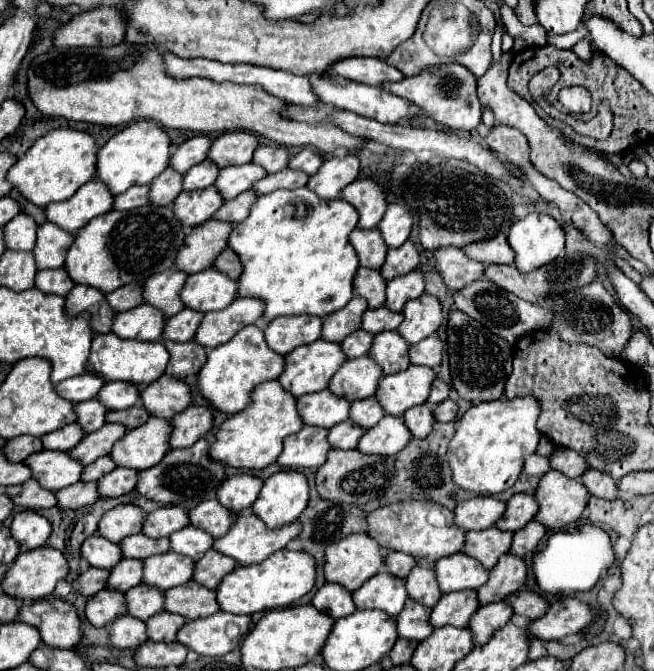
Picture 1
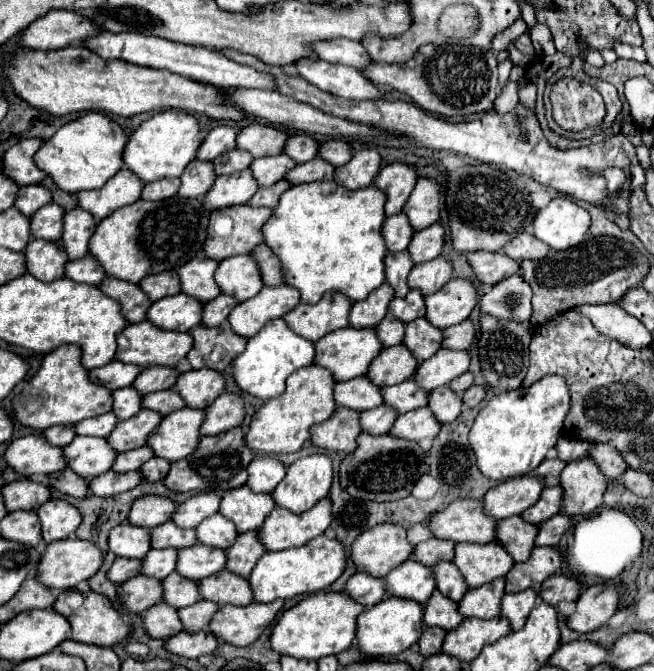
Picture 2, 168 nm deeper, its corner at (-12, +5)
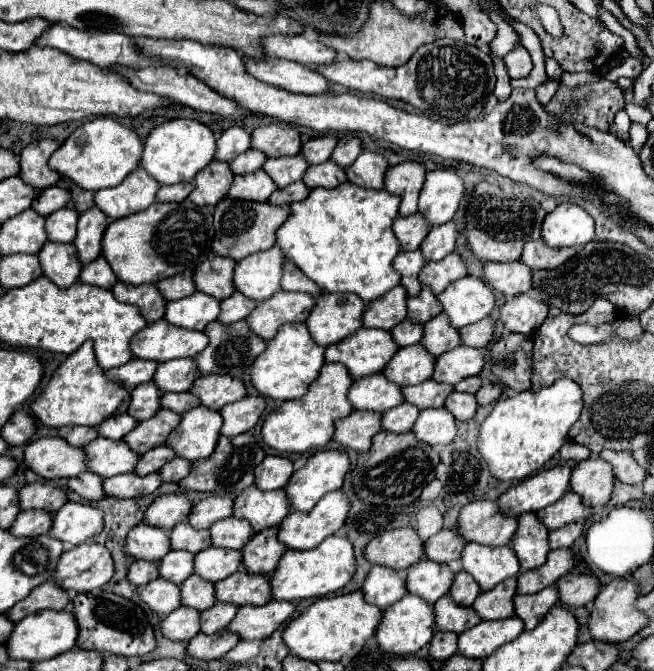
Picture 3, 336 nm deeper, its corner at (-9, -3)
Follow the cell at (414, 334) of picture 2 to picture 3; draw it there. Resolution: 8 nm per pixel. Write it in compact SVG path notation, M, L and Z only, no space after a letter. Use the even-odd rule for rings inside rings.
M439 314L425 324L425 334L423 334L421 344L433 356L439 356L439 354L459 346L459 330L449 324L449 318Z

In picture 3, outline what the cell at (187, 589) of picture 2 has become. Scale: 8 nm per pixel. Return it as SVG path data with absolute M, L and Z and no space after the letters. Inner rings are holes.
M193 574L181 584L181 602L183 606L191 606L195 610L211 608L217 598L213 592L213 582L201 580L201 576Z

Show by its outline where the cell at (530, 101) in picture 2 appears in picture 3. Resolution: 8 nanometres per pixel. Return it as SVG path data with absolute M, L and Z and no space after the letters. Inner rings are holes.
M549 80L549 82L545 82L543 86L537 88L537 98L541 98L541 102L547 104L547 102L553 98L553 94L557 92L557 88L559 88L559 82Z

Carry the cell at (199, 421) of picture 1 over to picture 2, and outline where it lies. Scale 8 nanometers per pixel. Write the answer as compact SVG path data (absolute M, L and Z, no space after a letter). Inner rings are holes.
M220 394L206 408L204 424L200 426L200 436L212 436L236 428L244 420L244 414L244 402L238 394Z

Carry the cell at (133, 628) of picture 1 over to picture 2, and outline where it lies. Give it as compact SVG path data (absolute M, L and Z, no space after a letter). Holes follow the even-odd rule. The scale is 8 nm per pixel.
M162 602L148 608L144 612L144 630L150 638L162 638L162 640L168 640L170 636L178 634L182 630L182 624L178 620L176 608L170 608Z

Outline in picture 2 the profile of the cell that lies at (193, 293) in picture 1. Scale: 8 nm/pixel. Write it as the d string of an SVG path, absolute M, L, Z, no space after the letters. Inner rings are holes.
M232 256L218 264L214 276L220 294L236 296L238 302L244 302L260 292L262 278L256 262L250 256Z

